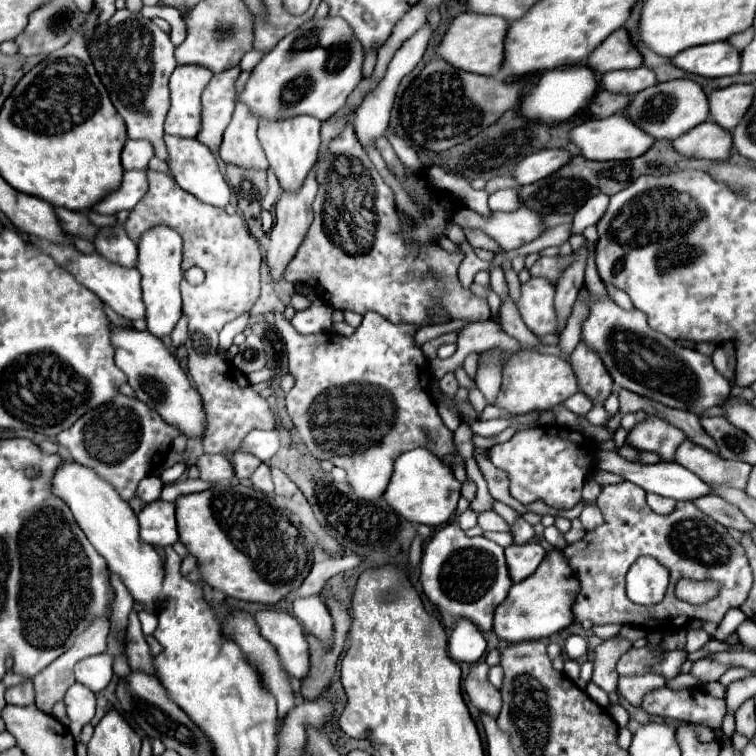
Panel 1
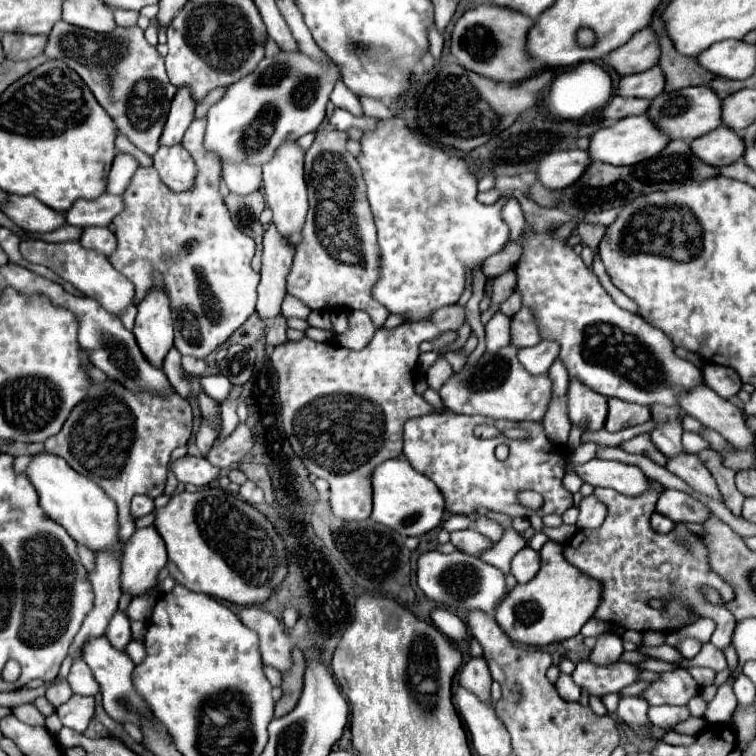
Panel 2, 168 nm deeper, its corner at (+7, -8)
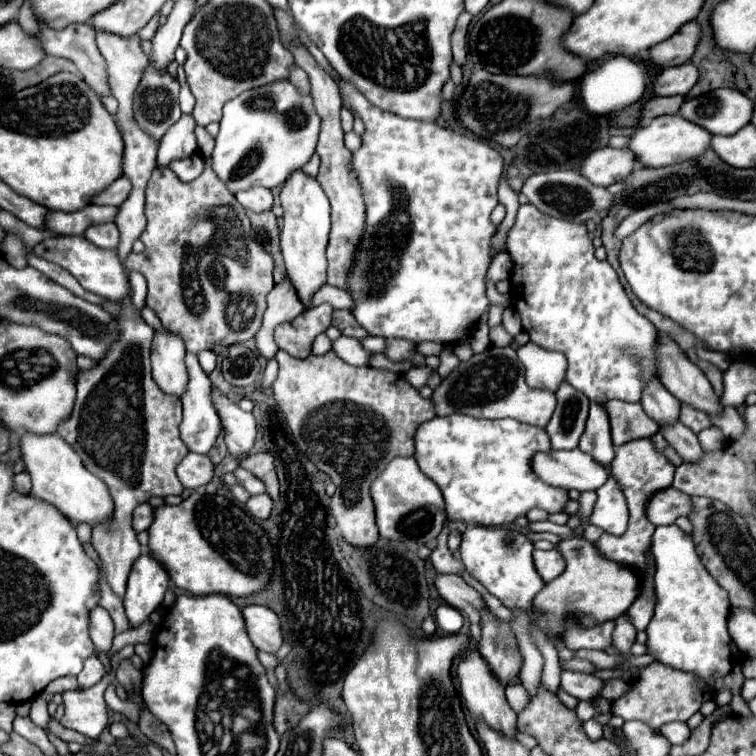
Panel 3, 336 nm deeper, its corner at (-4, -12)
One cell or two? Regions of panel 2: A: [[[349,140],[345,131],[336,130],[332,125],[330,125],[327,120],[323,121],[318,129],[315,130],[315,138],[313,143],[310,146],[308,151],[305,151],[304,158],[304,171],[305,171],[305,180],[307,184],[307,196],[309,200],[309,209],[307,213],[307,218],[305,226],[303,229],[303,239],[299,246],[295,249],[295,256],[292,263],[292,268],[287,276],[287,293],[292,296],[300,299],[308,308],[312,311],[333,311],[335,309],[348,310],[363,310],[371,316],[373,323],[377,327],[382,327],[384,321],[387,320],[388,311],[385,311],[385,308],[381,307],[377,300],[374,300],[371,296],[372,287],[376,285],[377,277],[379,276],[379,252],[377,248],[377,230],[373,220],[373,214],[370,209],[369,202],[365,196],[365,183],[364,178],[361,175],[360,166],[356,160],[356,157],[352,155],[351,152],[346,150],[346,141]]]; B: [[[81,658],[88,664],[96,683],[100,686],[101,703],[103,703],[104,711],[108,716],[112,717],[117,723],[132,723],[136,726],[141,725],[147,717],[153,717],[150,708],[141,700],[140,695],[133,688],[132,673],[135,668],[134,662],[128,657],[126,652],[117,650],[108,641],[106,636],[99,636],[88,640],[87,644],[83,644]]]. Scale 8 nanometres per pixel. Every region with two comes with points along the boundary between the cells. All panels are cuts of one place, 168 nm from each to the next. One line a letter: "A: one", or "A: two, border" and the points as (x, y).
A: one
B: one

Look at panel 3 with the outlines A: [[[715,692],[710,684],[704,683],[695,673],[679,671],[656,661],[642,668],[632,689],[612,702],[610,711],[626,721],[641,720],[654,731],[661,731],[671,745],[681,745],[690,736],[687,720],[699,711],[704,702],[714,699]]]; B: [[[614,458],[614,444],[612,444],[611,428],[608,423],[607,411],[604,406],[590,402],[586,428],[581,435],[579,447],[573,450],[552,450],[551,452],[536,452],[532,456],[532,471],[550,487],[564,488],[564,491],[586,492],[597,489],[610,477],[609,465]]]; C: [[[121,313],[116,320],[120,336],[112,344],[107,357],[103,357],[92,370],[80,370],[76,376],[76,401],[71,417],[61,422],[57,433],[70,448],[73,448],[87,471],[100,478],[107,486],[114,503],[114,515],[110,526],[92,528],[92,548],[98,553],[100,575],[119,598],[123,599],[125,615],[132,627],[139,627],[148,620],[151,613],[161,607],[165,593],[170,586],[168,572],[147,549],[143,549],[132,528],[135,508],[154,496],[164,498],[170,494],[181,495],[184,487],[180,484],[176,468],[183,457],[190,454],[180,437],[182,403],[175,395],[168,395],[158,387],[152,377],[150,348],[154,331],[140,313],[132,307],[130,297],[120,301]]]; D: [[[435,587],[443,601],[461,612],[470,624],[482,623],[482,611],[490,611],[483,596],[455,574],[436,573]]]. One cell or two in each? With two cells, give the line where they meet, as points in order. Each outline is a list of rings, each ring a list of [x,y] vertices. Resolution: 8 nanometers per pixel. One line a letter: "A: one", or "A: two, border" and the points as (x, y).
A: two, border (685, 723), (673, 720), (665, 723), (660, 730)
B: two, border (577, 447), (595, 460), (608, 466)
C: two, border (143, 549), (131, 564), (126, 579), (123, 599)
D: one

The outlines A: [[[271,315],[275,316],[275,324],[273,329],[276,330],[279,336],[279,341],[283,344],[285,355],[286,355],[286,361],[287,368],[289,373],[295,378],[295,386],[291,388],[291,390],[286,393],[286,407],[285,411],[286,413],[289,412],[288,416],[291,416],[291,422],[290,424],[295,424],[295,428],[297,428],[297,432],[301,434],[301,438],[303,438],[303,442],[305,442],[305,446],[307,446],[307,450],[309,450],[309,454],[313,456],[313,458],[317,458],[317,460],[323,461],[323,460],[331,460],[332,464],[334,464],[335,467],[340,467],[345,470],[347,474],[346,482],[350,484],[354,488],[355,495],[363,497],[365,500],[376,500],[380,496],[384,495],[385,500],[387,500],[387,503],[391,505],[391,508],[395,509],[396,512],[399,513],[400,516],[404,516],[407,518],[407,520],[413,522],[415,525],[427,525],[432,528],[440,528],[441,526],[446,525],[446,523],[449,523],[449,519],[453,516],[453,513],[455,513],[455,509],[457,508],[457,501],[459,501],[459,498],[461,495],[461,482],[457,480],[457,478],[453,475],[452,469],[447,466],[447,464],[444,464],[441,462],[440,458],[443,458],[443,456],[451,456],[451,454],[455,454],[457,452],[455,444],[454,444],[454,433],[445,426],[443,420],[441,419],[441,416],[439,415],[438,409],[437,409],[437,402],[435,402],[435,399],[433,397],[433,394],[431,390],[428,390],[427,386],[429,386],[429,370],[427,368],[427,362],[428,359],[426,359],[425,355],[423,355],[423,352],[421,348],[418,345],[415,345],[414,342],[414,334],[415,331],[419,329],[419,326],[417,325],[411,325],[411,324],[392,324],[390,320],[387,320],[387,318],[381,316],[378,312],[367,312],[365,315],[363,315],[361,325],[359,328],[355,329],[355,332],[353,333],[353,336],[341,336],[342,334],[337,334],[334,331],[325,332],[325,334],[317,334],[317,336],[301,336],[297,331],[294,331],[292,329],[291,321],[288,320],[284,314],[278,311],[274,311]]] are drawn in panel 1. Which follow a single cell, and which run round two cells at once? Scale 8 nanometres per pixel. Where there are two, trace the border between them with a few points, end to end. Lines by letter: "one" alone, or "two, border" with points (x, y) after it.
A: two, border (439, 458), (421, 446), (403, 451), (393, 462), (384, 494)

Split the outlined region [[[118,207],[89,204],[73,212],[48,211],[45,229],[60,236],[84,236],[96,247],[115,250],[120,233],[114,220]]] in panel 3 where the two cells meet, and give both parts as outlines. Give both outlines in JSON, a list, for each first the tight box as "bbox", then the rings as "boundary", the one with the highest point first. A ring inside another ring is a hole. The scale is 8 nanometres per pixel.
[{"bbox":[45,204,118,236],"boundary":[[[89,204],[73,212],[48,211],[45,229],[60,236],[84,236],[89,226],[114,223],[118,212],[118,207],[98,204]]]},{"bbox":[84,222,120,250],"boundary":[[[106,222],[86,228],[84,239],[89,240],[89,242],[95,244],[96,247],[115,250],[120,242],[120,233],[116,224]]]}]

